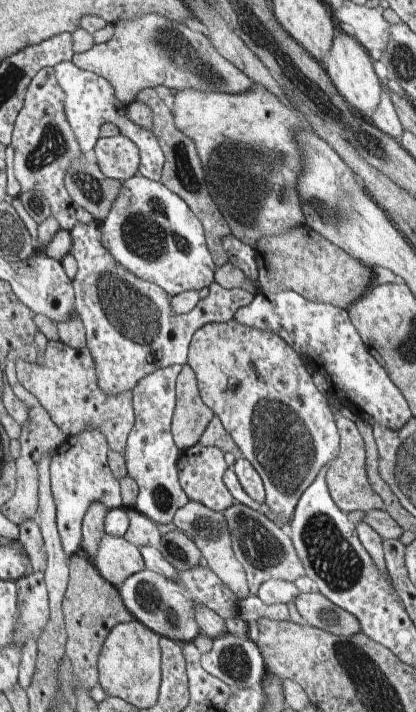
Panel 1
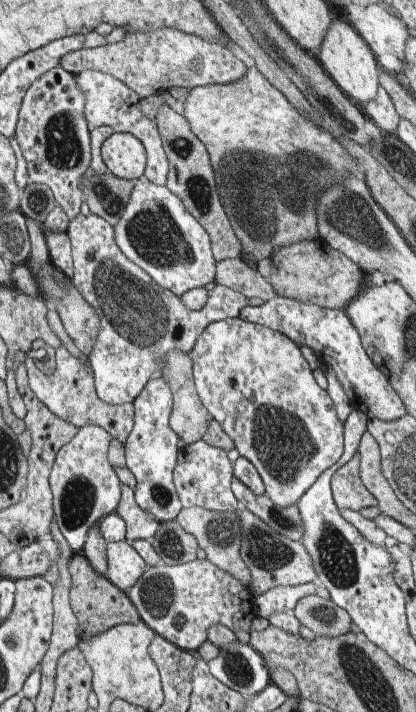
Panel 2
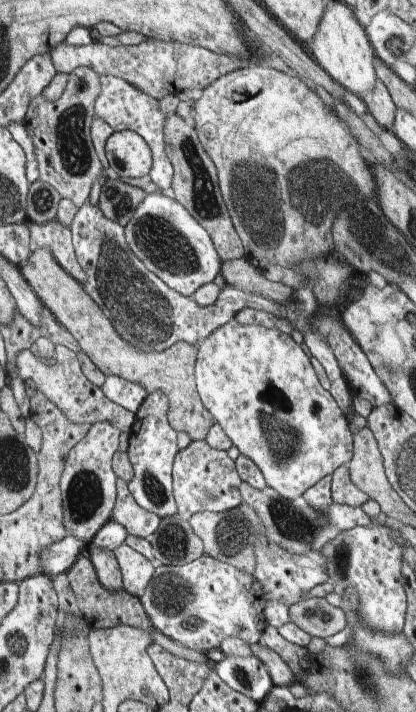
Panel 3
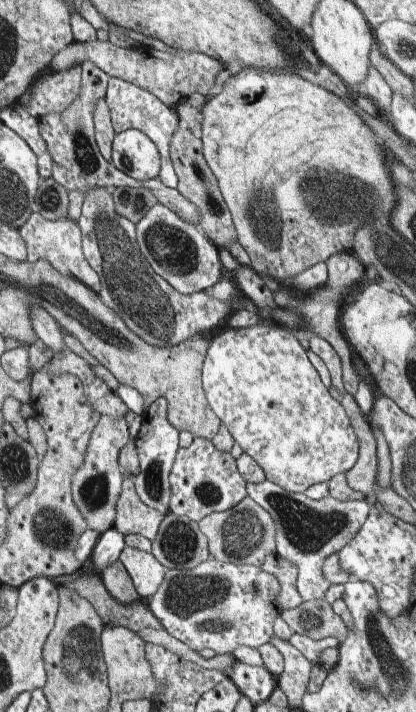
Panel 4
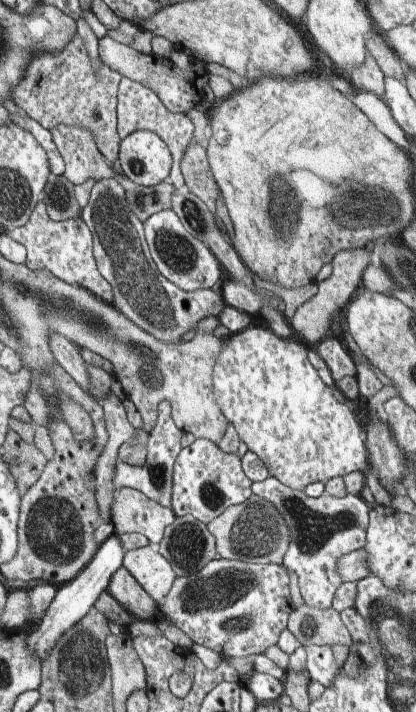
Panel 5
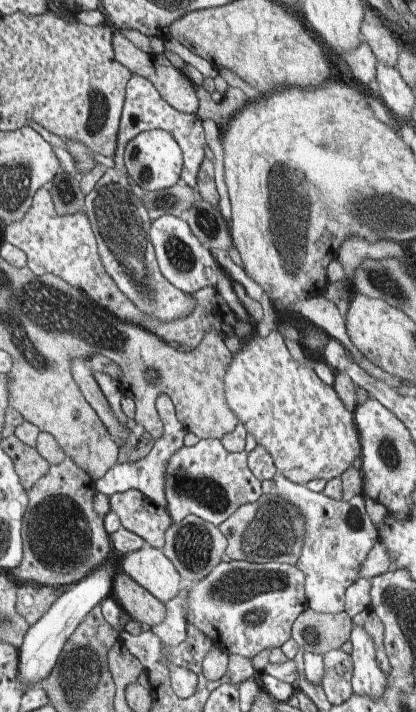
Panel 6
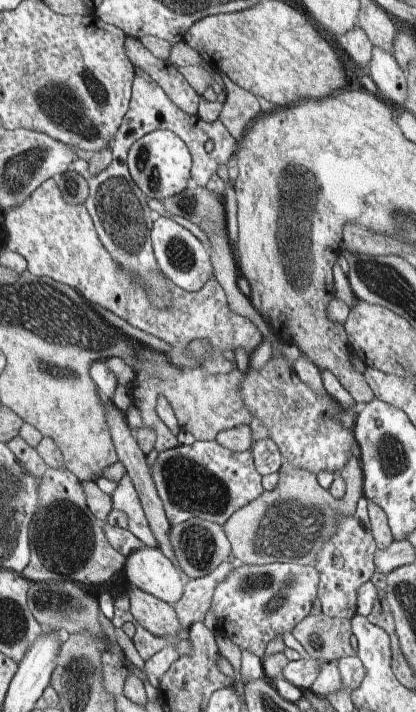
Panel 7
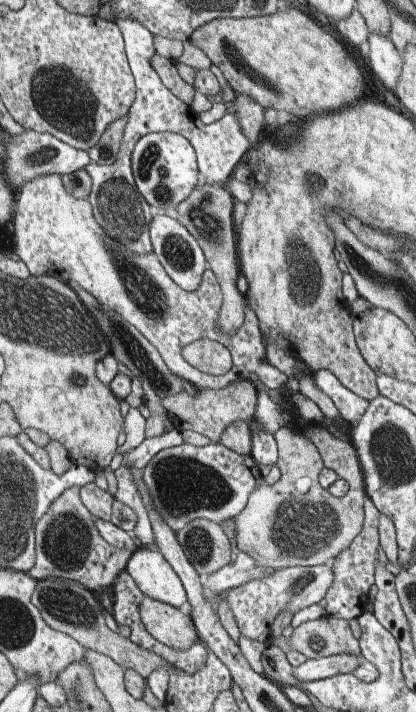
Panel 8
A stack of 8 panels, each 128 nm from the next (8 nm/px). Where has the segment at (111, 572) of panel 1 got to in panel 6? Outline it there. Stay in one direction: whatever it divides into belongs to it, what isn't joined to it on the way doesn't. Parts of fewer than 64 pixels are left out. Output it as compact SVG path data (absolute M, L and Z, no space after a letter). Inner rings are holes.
M148 545L123 556L122 570L160 602L170 602L184 583L161 549Z

